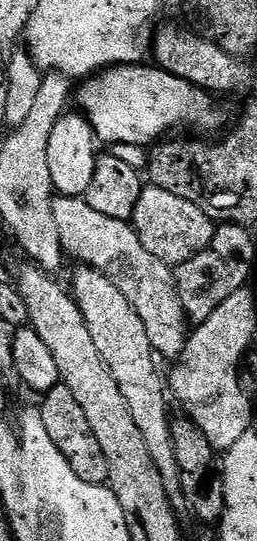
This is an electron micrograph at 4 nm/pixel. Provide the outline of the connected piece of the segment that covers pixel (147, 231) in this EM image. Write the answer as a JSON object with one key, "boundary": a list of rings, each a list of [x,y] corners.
{"boundary":[[[147,184],[140,199],[136,199],[132,224],[145,249],[171,267],[177,267],[192,259],[192,255],[204,251],[204,247],[212,243],[216,228],[215,222],[204,215],[204,211],[200,211],[196,203],[188,203],[188,199],[180,199],[180,195],[172,195],[172,191],[164,191],[151,184]]]}

